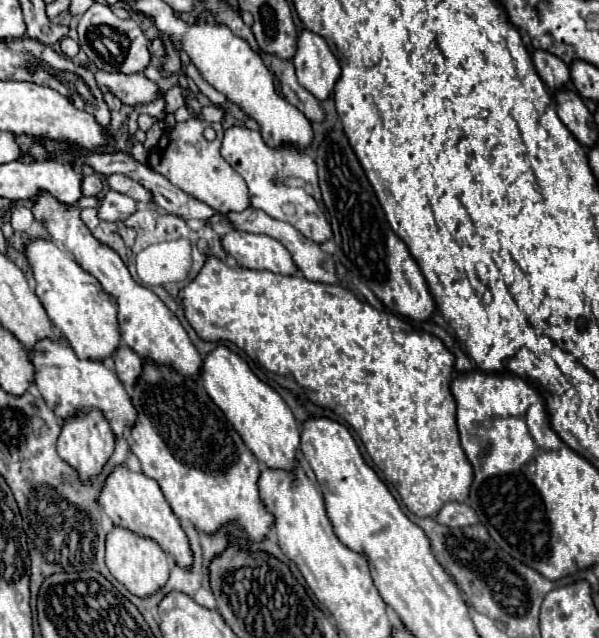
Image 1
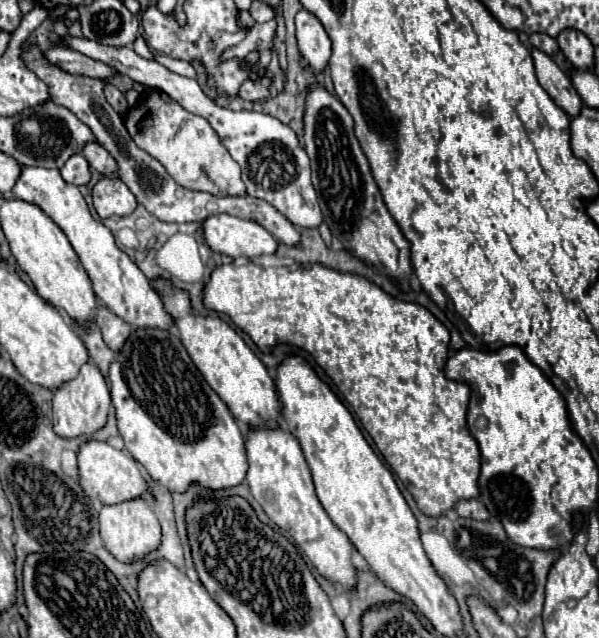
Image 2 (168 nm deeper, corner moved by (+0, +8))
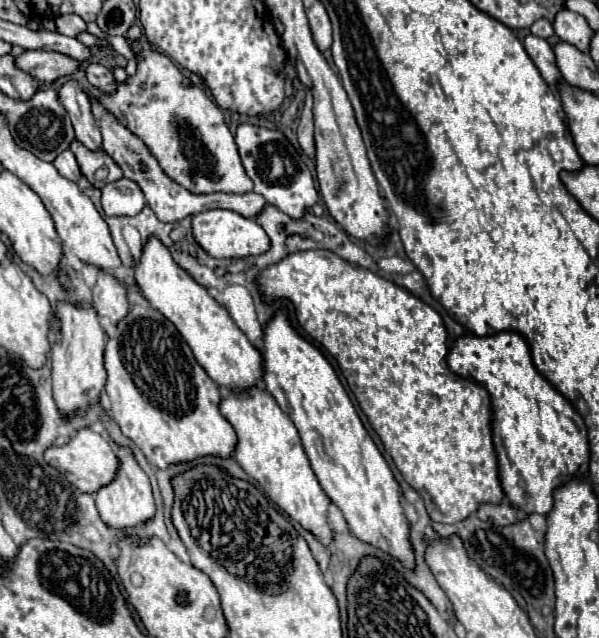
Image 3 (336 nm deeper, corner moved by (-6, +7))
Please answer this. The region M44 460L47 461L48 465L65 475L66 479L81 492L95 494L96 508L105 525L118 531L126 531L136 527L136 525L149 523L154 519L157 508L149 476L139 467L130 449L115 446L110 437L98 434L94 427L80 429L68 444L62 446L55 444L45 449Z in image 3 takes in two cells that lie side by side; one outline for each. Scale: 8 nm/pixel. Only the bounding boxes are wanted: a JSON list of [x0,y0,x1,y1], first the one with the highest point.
[[44,428,120,494],[95,446,157,531]]

